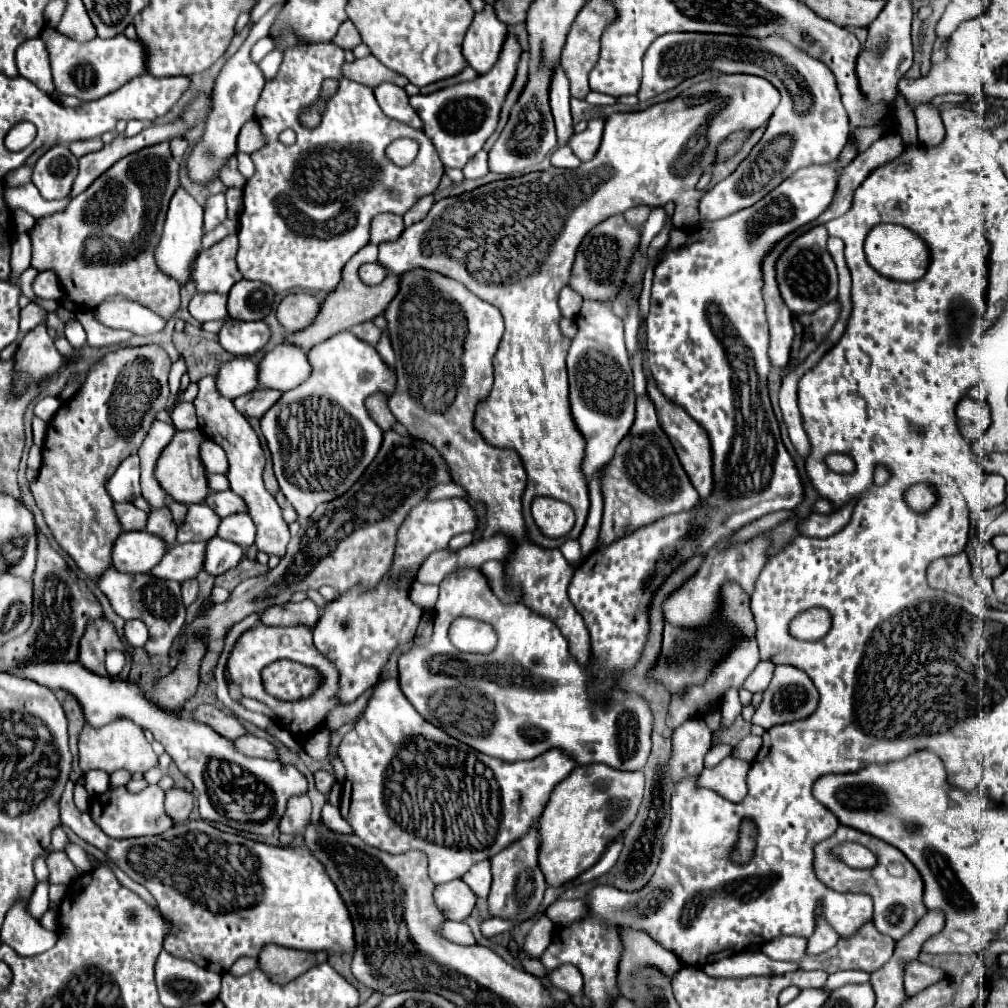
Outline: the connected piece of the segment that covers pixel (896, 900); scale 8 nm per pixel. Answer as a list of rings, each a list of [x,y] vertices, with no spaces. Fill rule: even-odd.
[[[838,826],[838,830],[830,838],[826,838],[826,840],[818,842],[818,846],[814,846],[814,874],[822,884],[826,884],[828,888],[832,888],[836,892],[870,894],[870,898],[874,900],[876,930],[882,934],[888,934],[894,940],[900,940],[904,934],[908,934],[908,930],[912,930],[914,924],[922,918],[924,882],[922,882],[920,872],[914,868],[914,864],[908,862],[908,858],[898,848],[894,848],[894,846],[886,844],[884,840],[878,840],[870,834],[858,832],[854,828]],[[842,842],[858,842],[858,844],[870,848],[878,860],[876,866],[870,870],[856,870],[834,860],[830,854],[830,848],[834,848],[834,844],[842,844]]]

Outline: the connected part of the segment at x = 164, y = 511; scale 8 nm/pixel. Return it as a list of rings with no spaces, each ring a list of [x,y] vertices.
[[[162,506],[162,508],[152,510],[150,512],[150,518],[148,518],[146,530],[150,534],[160,534],[160,538],[164,538],[172,546],[176,542],[176,524],[172,520],[170,508],[168,506]]]

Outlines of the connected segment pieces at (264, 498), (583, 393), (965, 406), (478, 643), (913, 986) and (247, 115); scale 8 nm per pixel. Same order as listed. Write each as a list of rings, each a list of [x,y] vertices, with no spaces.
[[[206,376],[198,382],[200,392],[194,400],[196,404],[196,412],[198,412],[198,424],[200,430],[218,446],[224,448],[228,462],[230,462],[230,470],[228,470],[228,480],[230,480],[230,488],[240,494],[246,504],[248,504],[248,514],[254,518],[254,524],[258,528],[256,532],[256,546],[260,552],[266,552],[268,556],[274,554],[278,558],[284,558],[286,554],[286,546],[290,542],[290,532],[288,532],[288,524],[282,522],[282,510],[276,504],[274,496],[264,488],[262,482],[262,472],[264,472],[264,450],[260,446],[260,440],[254,432],[254,428],[250,426],[250,422],[236,410],[234,400],[224,398],[218,388],[216,388],[216,376]]]
[[[584,302],[576,318],[578,334],[568,352],[568,378],[570,378],[570,406],[572,416],[586,436],[584,474],[590,480],[594,470],[612,460],[616,446],[628,434],[634,422],[636,394],[632,388],[632,368],[624,346],[622,320],[608,304]]]
[[[966,396],[956,406],[956,420],[958,420],[960,434],[970,444],[974,444],[978,438],[982,438],[982,434],[986,432],[986,426],[990,426],[990,408]]]
[[[468,617],[455,619],[449,628],[448,637],[460,652],[470,654],[490,654],[498,642],[490,624]]]
[[[914,960],[906,966],[904,988],[908,996],[914,996],[914,994],[922,992],[924,988],[942,982],[944,978],[948,978],[946,970],[932,968],[932,966],[926,966],[926,964],[920,964],[918,960]]]
[[[262,18],[250,30],[242,48],[224,64],[222,72],[216,78],[214,90],[212,90],[212,100],[210,100],[210,110],[208,110],[206,124],[204,124],[204,132],[200,136],[200,142],[196,142],[192,146],[192,152],[186,158],[186,170],[188,170],[188,176],[194,184],[208,186],[210,182],[214,182],[220,176],[220,170],[228,162],[228,158],[238,152],[238,148],[236,148],[238,132],[250,118],[254,118],[254,104],[258,100],[258,94],[262,92],[262,86],[266,84],[260,68],[250,60],[250,48],[254,46],[256,40],[264,38],[270,32],[270,24],[272,24],[270,20]]]

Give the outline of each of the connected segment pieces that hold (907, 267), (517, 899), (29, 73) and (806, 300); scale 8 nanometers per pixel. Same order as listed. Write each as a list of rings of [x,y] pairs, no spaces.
[[[884,224],[884,226],[874,226],[866,236],[866,258],[870,266],[874,266],[880,274],[896,278],[900,282],[914,282],[926,272],[930,254],[926,244],[918,236],[914,236],[914,232],[898,224]]]
[[[534,820],[532,828],[516,842],[506,846],[506,850],[498,852],[492,862],[492,890],[488,896],[488,908],[492,916],[514,918],[520,914],[532,914],[540,906],[546,892],[546,878],[538,866],[540,838],[538,838],[538,820]]]
[[[42,38],[28,40],[16,50],[16,66],[18,74],[28,78],[42,92],[46,92],[48,96],[54,92],[49,54]]]
[[[824,226],[812,228],[788,246],[776,266],[780,294],[794,314],[810,314],[820,306],[832,302],[838,294],[838,272],[832,256],[826,250],[826,240],[828,232]]]

